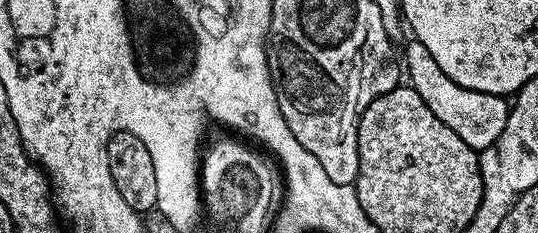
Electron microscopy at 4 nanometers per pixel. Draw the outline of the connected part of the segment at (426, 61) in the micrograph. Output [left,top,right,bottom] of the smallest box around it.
[401,40,508,152]

